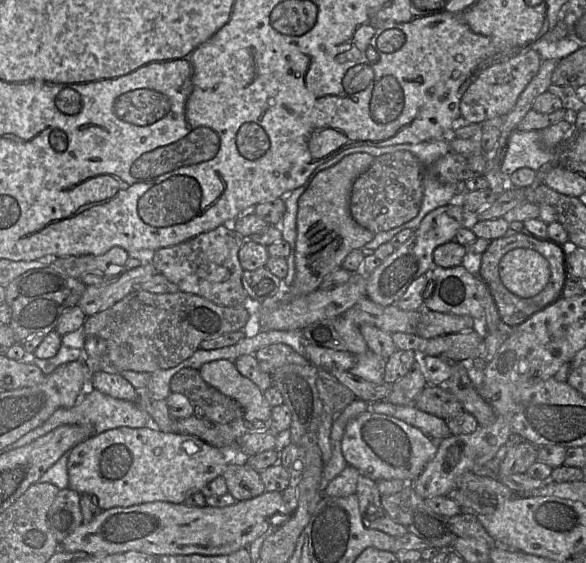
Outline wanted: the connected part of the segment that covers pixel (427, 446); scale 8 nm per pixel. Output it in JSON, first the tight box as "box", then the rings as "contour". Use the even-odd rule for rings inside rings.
{"box":[341,411,437,481],"contour":[[[366,411],[349,421],[341,440],[341,450],[348,465],[374,481],[414,481],[433,459],[437,442],[402,420]]]}

